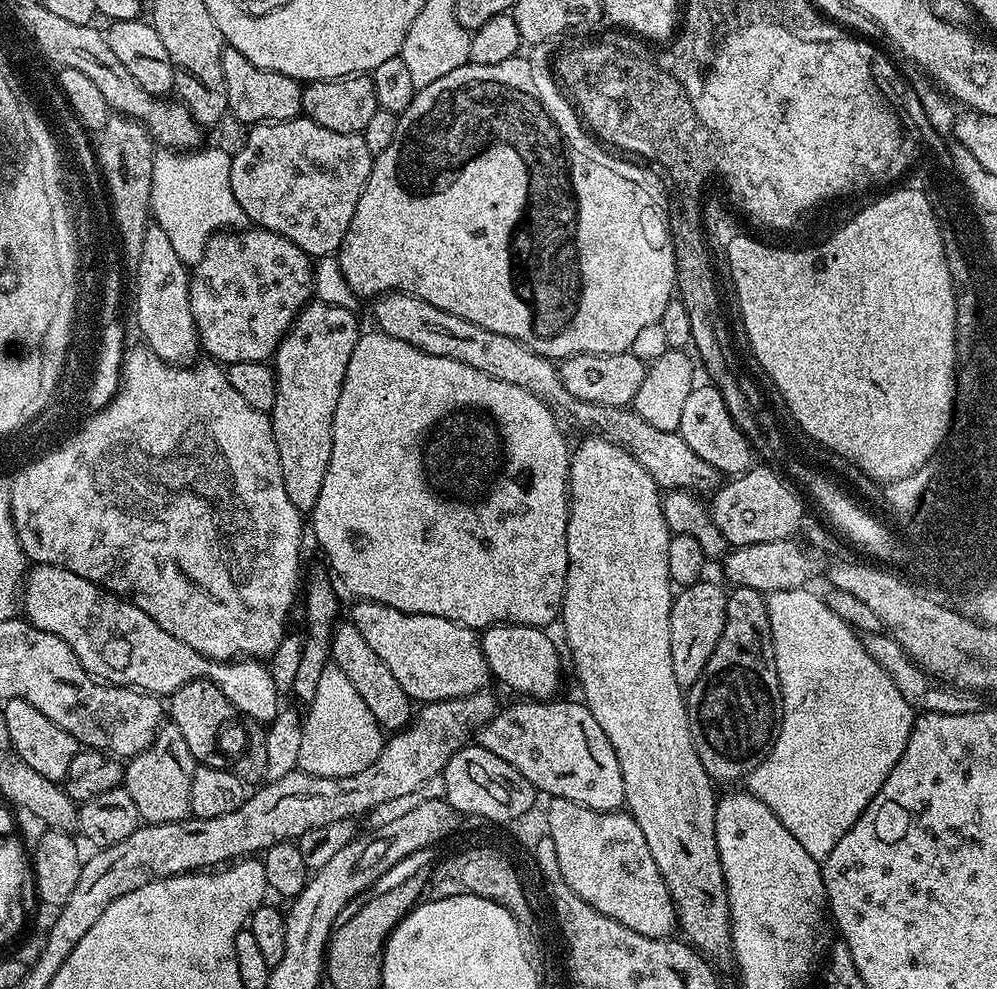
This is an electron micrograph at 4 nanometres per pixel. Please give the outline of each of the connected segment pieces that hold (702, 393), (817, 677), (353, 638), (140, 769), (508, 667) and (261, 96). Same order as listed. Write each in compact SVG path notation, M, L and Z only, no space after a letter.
M693 387L690 398L686 398L686 406L682 406L679 433L686 446L690 446L694 454L698 454L698 458L710 462L710 466L714 466L714 470L718 470L725 477L738 476L753 467L754 448L736 425L734 418L730 418L730 410L726 410L726 402L718 388Z
M803 587L794 590L778 590L767 593L766 596L768 621L770 622L770 630L774 634L776 673L780 679L780 707L782 711L780 730L776 734L776 740L772 743L770 754L762 761L757 771L751 772L746 777L750 783L749 785L747 783L746 788L753 796L766 802L766 806L770 806L770 810L774 810L778 814L778 822L782 822L782 826L786 826L786 830L790 830L790 834L794 834L794 838L798 838L798 843L805 848L806 854L810 854L810 858L823 862L830 854L830 850L834 850L834 846L838 846L842 834L846 834L846 830L850 830L850 826L854 826L854 822L858 822L858 818L866 810L866 806L874 798L874 794L878 794L878 790L882 790L882 782L886 782L890 770L894 770L898 758L902 758L902 750L906 750L906 742L912 733L912 724L916 721L917 713L906 702L906 698L902 698L898 686L894 686L894 682L890 682L890 674L886 674L886 670L882 670L882 666L878 666L878 662L874 662L874 658L870 658L870 654L864 649L863 639L858 635L857 629L847 624L842 618L838 618L838 614L834 614L834 610L830 610L830 606L826 606L823 598L808 591L807 587Z
M351 622L337 623L332 630L330 660L342 670L342 674L346 674L346 678L350 678L354 690L358 690L362 702L370 706L370 714L374 714L381 728L395 734L408 727L414 716L414 701L406 694L406 690L402 690L402 686L398 686L398 678L390 674L386 662L374 654L373 648L366 643L366 638L358 634L358 626Z
M171 722L161 724L152 744L137 756L131 757L124 764L123 787L134 798L134 806L138 806L141 821L150 824L165 824L189 819L190 782L197 770L194 754L190 754L190 746L182 739L178 726Z
M494 624L491 628L485 628L479 633L482 654L488 663L489 673L496 676L508 688L516 692L525 692L525 697L536 702L551 700L557 695L560 688L560 652L556 644L547 636L544 628L531 628L529 624Z
M225 47L222 54L222 78L226 78L229 113L244 123L244 126L275 122L277 120L295 120L301 115L302 94L301 81L292 76L278 74L254 66L246 57L230 47Z

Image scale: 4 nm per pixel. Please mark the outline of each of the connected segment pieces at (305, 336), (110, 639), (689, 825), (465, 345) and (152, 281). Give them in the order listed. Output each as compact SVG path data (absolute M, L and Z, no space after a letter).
M310 302L298 313L292 329L276 347L277 396L270 413L272 429L286 498L294 502L301 514L311 513L318 502L318 493L326 479L326 466L330 466L334 410L338 410L350 354L354 354L354 346L358 346L362 335L362 327L356 319L357 313L342 310L342 306Z
M49 564L29 567L22 581L22 612L28 623L38 630L46 630L62 638L62 642L66 642L66 646L74 650L84 668L109 684L131 686L149 694L171 694L191 680L207 678L214 682L214 686L218 686L218 690L222 690L222 694L226 694L239 715L241 712L242 715L249 716L249 721L271 722L282 707L280 696L276 693L276 680L260 665L263 663L259 659L241 658L231 662L207 660L205 656L198 654L198 650L190 650L186 642L173 640L170 634L166 634L166 630L162 630L162 626L158 626L158 622L150 618L150 614L138 610L138 606L134 606L129 600L121 600L113 592L82 578L82 574L74 574L74 570Z
M588 434L580 444L580 449L571 453L568 462L568 490L570 493L570 511L566 526L566 554L568 555L568 573L564 587L564 601L560 607L559 623L564 623L564 640L568 643L568 652L572 655L572 664L576 667L576 676L580 679L580 688L584 691L583 703L588 705L590 714L598 721L598 726L610 738L610 746L614 746L614 754L618 754L618 766L622 766L622 782L624 783L624 803L627 811L642 826L642 834L646 838L646 846L650 846L650 854L654 854L654 862L658 862L658 870L666 882L676 907L676 919L683 939L691 944L701 956L728 956L732 946L732 919L728 909L726 882L722 874L722 862L718 858L718 842L714 830L716 817L716 801L714 781L706 774L702 762L696 753L692 741L692 731L688 721L688 706L685 689L678 686L674 678L674 666L670 662L670 610L674 599L674 585L670 578L670 570L666 566L666 546L670 531L666 518L663 516L663 499L661 489L656 487L654 478L642 470L640 463L625 448L614 440L599 434Z
M385 292L375 297L371 304L375 327L390 338L398 338L431 356L474 366L474 370L482 370L482 374L490 374L490 378L522 386L553 410L559 410L563 404L569 404L574 399L574 394L562 386L553 361L538 355L533 348L520 344L514 338L506 338L506 334L494 334L494 330L474 326L474 322L466 322L466 318L438 310L438 306L430 306L430 302L410 296L407 292Z
M149 223L142 238L142 250L135 257L136 264L136 324L144 335L143 343L167 364L188 366L201 351L200 335L190 314L190 268L178 258L166 230L158 223Z

